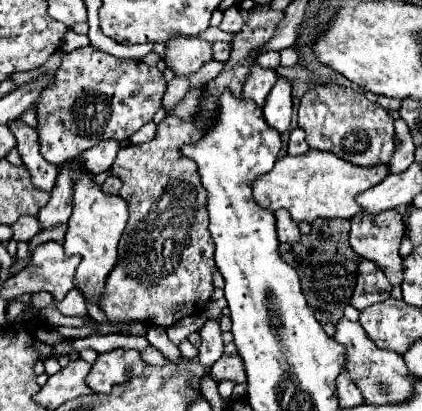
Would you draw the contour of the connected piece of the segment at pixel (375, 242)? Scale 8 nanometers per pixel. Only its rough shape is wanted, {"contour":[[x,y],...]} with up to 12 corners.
{"contour":[[398,210],[356,214],[350,246],[392,284],[404,276]]}

